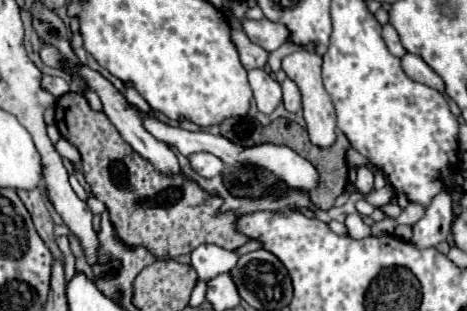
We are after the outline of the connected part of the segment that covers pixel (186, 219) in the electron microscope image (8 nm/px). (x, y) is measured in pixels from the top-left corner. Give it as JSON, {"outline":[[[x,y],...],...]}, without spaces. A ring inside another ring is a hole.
{"outline":[[[67,92],[57,98],[55,106],[57,128],[61,136],[65,136],[79,150],[83,174],[91,186],[91,194],[107,206],[117,236],[123,242],[145,246],[155,258],[171,258],[191,254],[199,244],[207,242],[235,250],[251,240],[237,230],[237,212],[219,212],[223,206],[221,196],[205,192],[183,172],[179,172],[179,176],[159,176],[159,172],[155,172],[147,160],[139,160],[139,156],[127,148],[127,142],[109,122],[107,114],[93,110],[83,94]]]}

